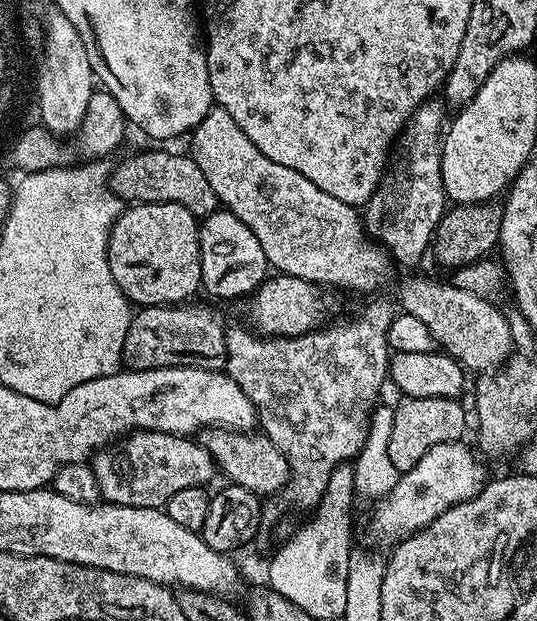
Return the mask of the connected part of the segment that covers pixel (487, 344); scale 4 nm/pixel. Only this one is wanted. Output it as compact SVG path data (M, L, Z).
M411 277L400 287L399 301L402 312L417 315L429 327L442 352L454 357L464 370L495 371L512 356L507 314L495 306L494 300L473 295L473 291L461 291L461 287L450 283L442 285L427 277Z

